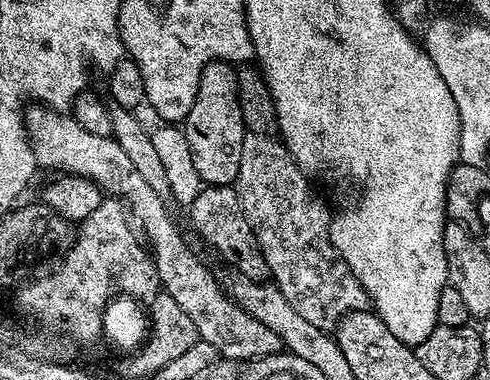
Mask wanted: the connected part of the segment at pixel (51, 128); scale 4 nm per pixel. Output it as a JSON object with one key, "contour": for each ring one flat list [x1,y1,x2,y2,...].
{"contour":[[42,104,32,105,26,111,25,125,27,137,31,139,31,155,35,158,36,167,43,169,44,166,47,170,55,170,51,172,85,176,89,180,93,180,93,184,101,187,104,195,121,196,134,225,141,231,142,237,151,251,151,258,155,261,160,287,166,294,173,296,173,300,177,300,177,305,185,311,185,316,189,316,189,320,193,320,202,341,213,344,213,348,217,348,217,352,227,360,264,358,270,354,278,354,284,349,283,341,277,336,277,332,273,332,273,328,265,328,265,324,261,324,261,320,253,320,253,316,240,310,239,305,231,301,225,293,221,282,218,282,211,275,210,268,187,247,182,232,175,227,170,214,167,212,165,200,157,196,157,192,153,192,153,188,149,188,149,184,137,172,137,168,133,168,129,156,125,156,125,151,121,149,121,144,117,144,110,136,93,135,88,129,75,122,74,117]]}

